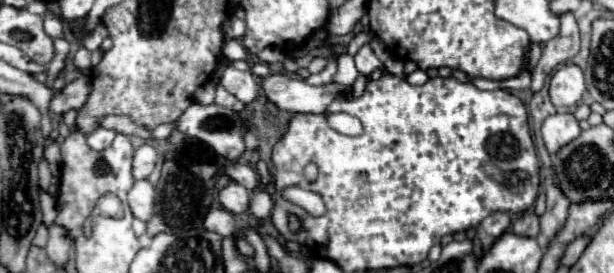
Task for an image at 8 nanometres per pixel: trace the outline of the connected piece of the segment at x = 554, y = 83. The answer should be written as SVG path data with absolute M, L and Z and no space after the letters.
M568 63L552 75L548 95L556 107L572 107L580 103L584 89L586 83L584 83L582 69L574 63Z

